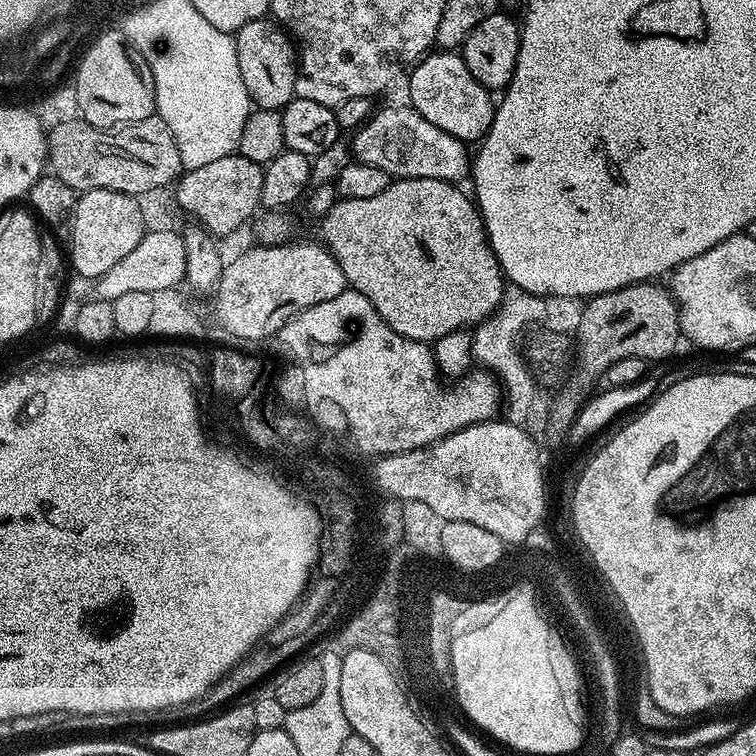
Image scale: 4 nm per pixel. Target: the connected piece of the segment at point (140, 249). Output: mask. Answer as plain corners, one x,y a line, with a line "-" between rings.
175,229
145,231
142,241
133,250
130,250
126,257
122,258
117,265
112,266
104,276
95,281
95,297
100,300
116,300
127,292
146,292
150,295
164,289
175,289
178,282
186,277
186,252
183,238

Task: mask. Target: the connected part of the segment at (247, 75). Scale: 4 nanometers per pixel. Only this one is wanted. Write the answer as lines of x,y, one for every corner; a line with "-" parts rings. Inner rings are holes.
265,18
246,22
234,33
238,70
242,70
242,82
246,82
248,97
256,108
284,109
296,94
298,49
289,33
281,25

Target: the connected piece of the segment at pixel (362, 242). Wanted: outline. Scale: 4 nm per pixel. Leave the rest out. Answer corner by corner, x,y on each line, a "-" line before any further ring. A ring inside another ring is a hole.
410,177
408,179
393,179
386,186
386,190
382,190
382,194
374,194
374,198
337,199
336,205
318,222
321,236
319,236
319,239
345,272
347,287
351,291
366,297
374,306
374,310
378,310
380,317
395,332
411,340
434,342
451,332
471,329
473,326
482,323
487,316
492,315
496,311
496,307
504,300
506,291
504,272
500,269
498,258
488,241
488,235
480,217
480,209
476,207
475,199
467,191
464,193
460,188
462,187
459,183
442,181
438,178

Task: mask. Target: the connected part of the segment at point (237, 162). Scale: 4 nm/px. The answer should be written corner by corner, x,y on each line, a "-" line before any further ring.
233,154
226,158
218,158
218,162
209,162
207,166
189,168
175,181
174,191
176,206
181,213
190,216
195,223
201,224
206,231
212,233
216,238
228,236
231,232
236,232
248,219
257,215
256,208
261,207
262,198
262,178
264,169
261,165
250,162
250,158
239,154

